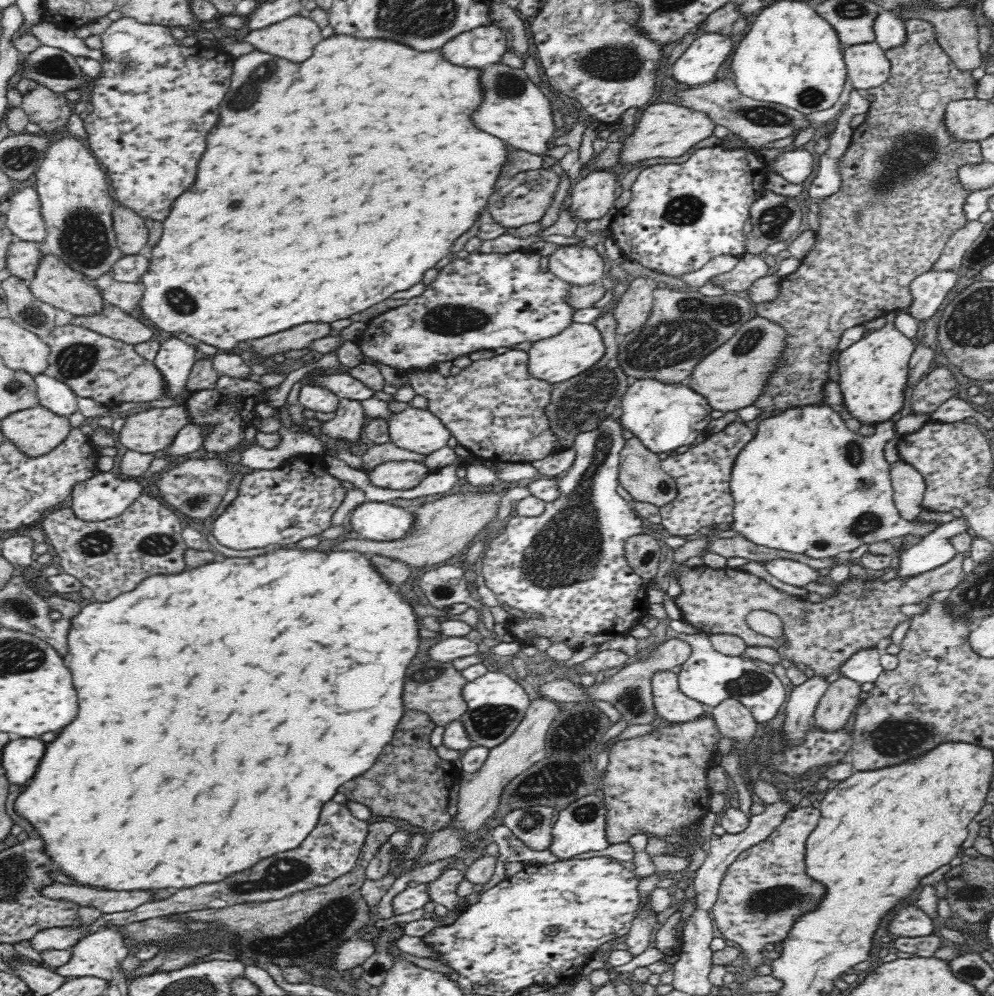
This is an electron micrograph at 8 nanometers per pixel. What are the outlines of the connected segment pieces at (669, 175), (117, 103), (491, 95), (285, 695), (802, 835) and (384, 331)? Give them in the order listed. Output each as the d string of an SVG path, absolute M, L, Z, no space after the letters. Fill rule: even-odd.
M718 145L694 150L693 154L688 154L688 160L684 163L656 164L646 167L638 175L632 188L630 188L632 197L626 209L620 210L614 215L609 228L611 232L610 237L620 249L621 256L624 260L636 260L642 266L658 272L658 274L668 274L668 276L673 277L685 276L690 272L694 272L694 270L700 270L709 260L721 254L730 254L739 257L747 252L745 245L749 236L744 234L744 222L749 217L749 210L752 203L758 196L765 192L765 182L769 171L766 161L756 153L755 149L749 148L748 146L742 149L724 149Z
M122 17L116 18L111 25L100 35L102 41L101 52L105 59L101 63L101 71L98 78L93 80L92 87L87 93L86 99L94 107L91 114L87 114L83 120L88 138L86 145L98 160L98 163L105 169L108 183L117 205L124 205L136 211L144 219L162 221L170 214L170 208L174 199L177 199L182 192L188 190L188 186L196 180L196 168L200 162L200 156L206 150L206 136L218 122L218 106L222 98L226 96L231 85L233 64L235 58L230 56L222 48L202 46L200 42L188 48L180 44L180 40L174 39L170 33L170 27L158 24L142 24L135 18Z
M501 61L481 69L482 104L474 110L472 122L476 128L504 140L516 149L544 155L548 140L554 136L551 101L528 79L523 68L513 68Z
M275 546L268 556L258 556L258 558L226 558L224 562L212 562L202 568L186 570L182 574L158 574L144 578L134 590L122 593L122 596L109 601L95 601L81 608L81 611L71 618L70 630L67 634L67 655L64 660L68 668L72 670L74 686L78 692L78 716L60 730L58 738L46 746L46 754L42 758L42 764L38 764L38 770L28 784L28 788L21 792L14 800L14 810L22 818L26 818L42 836L44 840L44 850L50 856L52 862L58 865L60 872L66 877L72 878L78 885L84 885L89 888L100 889L104 891L156 891L166 888L192 888L200 884L218 883L228 876L232 877L236 872L246 871L246 868L252 868L260 860L286 852L293 848L298 848L306 837L316 828L322 806L332 801L332 797L338 792L338 788L345 782L364 774L368 768L374 766L376 758L380 756L382 748L393 740L392 734L395 733L397 724L402 718L402 712L405 706L402 706L402 688L404 688L404 672L410 666L410 660L416 656L420 642L418 617L414 615L412 606L408 600L412 601L411 592L392 592L392 586L376 572L376 566L364 557L364 554L354 552L353 550L344 550L344 552L314 552L310 549L280 549ZM348 658L358 662L358 664L374 664L376 668L344 668L344 662L348 664ZM356 674L364 674L360 678L370 678L370 680L342 680L342 678L356 678Z
M806 803L800 808L793 808L786 813L784 820L770 832L770 836L766 840L741 852L736 860L726 868L717 902L711 909L711 918L716 923L716 928L719 928L724 935L724 940L740 947L743 954L747 956L748 973L755 974L754 967L767 963L762 955L764 946L782 942L796 922L796 916L814 910L818 906L818 902L822 900L822 896L826 894L822 884L818 884L814 878L808 877L805 863L807 838L816 828L820 819L820 809L812 807L810 803Z
M531 249L506 254L470 252L464 259L454 259L439 270L436 279L425 290L405 305L376 315L355 342L363 354L363 362L386 364L404 373L408 370L432 371L438 362L453 361L474 350L493 350L500 346L511 347L520 342L536 342L560 334L572 323L575 308L565 301L568 284L554 276L549 269L540 269L538 253Z

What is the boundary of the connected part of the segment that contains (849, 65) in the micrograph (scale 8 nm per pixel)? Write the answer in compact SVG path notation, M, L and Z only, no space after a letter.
M875 40L844 49L843 58L847 76L856 90L876 88L889 77L891 62Z

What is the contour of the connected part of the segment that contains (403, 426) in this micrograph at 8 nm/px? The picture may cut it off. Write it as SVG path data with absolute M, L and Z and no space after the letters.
M409 407L389 416L390 443L398 448L428 455L444 448L452 437L450 430L430 410Z

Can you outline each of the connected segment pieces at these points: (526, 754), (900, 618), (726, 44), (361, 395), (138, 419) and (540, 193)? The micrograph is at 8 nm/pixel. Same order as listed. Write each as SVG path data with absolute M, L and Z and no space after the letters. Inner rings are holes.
M540 696L534 699L522 722L518 724L516 730L502 744L489 750L484 764L473 773L460 772L460 788L458 788L458 813L451 817L451 823L447 827L428 834L429 839L425 844L425 851L419 856L415 869L432 864L437 860L454 857L462 850L462 838L464 834L470 834L481 830L486 820L496 812L500 804L500 794L516 776L532 767L536 762L544 758L546 735L551 722L561 711L557 700L548 700Z
M957 553L950 562L938 566L934 570L906 578L897 576L888 581L882 581L880 577L863 580L849 576L837 586L831 597L827 599L824 597L821 602L810 602L806 598L787 594L740 568L734 569L727 566L714 569L706 565L696 565L695 567L680 565L675 569L674 574L682 592L675 596L675 604L684 615L685 620L704 633L739 636L747 646L770 646L779 652L780 658L787 658L796 666L801 666L801 664L809 666L814 670L815 676L828 677L837 673L852 654L866 650L866 648L876 647L877 642L880 642L882 638L890 638L892 631L900 622L910 621L910 617L900 611L904 604L918 604L934 592L956 588L960 581L965 580L966 576L962 571L963 559L962 553ZM753 610L767 610L781 618L784 637L786 637L784 644L779 644L777 640L768 636L757 634L747 625L746 616Z
M704 32L674 62L671 77L688 87L714 81L718 68L733 49L730 35Z
M341 372L332 375L310 374L304 383L312 387L324 386L340 398L350 398L360 402L372 398L376 393L353 376Z
M185 404L171 408L153 408L125 418L120 430L120 443L128 450L154 453L168 448L178 432L190 421Z
M550 168L520 172L503 188L494 192L488 199L486 210L492 218L504 228L518 228L522 224L538 222L556 194L560 182L559 176Z

